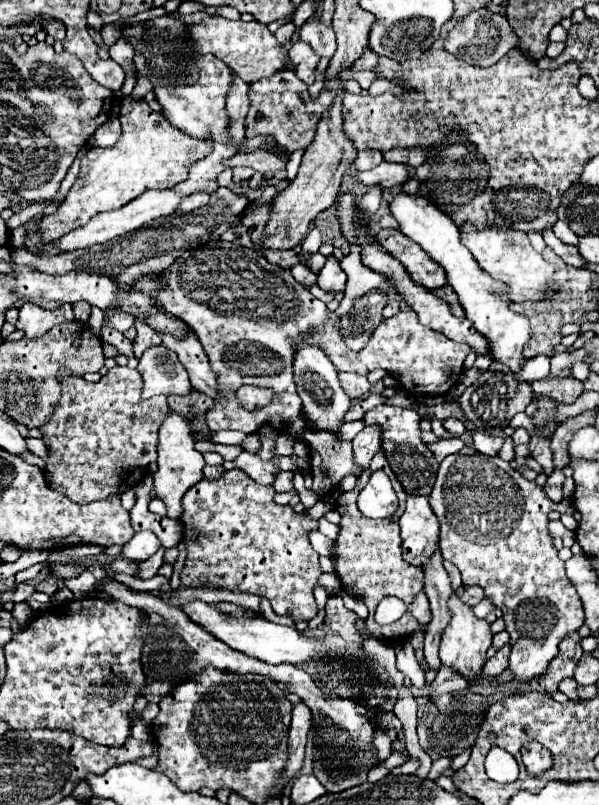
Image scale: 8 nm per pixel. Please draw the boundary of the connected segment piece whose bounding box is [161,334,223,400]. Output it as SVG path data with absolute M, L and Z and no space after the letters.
M161 334L161 340L183 362L195 390L207 394L209 398L223 400L217 392L217 388L219 388L217 386L217 374L211 370L209 358L207 358L201 342L193 334L189 334L185 340L177 340L171 334Z

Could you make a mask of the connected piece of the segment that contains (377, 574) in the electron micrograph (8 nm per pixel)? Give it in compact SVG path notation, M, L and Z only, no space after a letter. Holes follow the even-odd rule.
M377 452L371 460L371 466L369 470L365 470L359 478L357 478L357 486L351 490L351 492L343 492L337 502L335 502L335 508L337 512L341 514L341 524L339 524L339 538L335 542L335 574L341 578L345 590L349 594L353 594L355 598L361 598L365 602L365 606L369 608L369 618L365 620L367 622L367 628L369 628L369 634L377 640L383 640L383 642L389 642L389 644L397 644L401 642L405 636L409 636L411 632L415 630L425 630L425 626L421 626L415 616L407 610L403 614L403 618L399 618L399 622L395 624L389 624L389 626L381 626L373 620L373 614L375 614L375 608L377 604L385 598L385 596L397 596L399 600L403 600L405 604L411 604L415 600L415 596L423 590L423 568L415 568L407 562L403 562L401 558L401 538L399 538L399 518L405 511L407 493L403 490L399 480L395 478L393 470L389 468L387 464L387 458L383 452ZM375 470L383 470L391 484L393 484L393 490L397 494L398 508L397 512L389 518L383 518L383 520L373 520L373 518L367 518L363 514L359 514L359 508L357 508L357 494L365 488L365 484L369 482L369 476L371 472Z

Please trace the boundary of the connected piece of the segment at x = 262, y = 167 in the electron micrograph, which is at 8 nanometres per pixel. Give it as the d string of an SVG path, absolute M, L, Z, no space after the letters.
M257 150L257 152L251 152L251 154L235 154L233 158L225 160L225 166L229 168L235 168L235 166L249 166L261 174L267 174L267 172L275 172L275 170L281 170L287 166L287 158L279 158L271 152L265 152L265 150Z

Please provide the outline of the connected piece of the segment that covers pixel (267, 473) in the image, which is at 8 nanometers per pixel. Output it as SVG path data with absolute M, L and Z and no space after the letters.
M241 452L235 460L237 468L241 468L243 472L247 472L255 482L261 484L273 484L273 478L279 472L279 466L273 460L261 460L257 454L249 454L249 452Z

